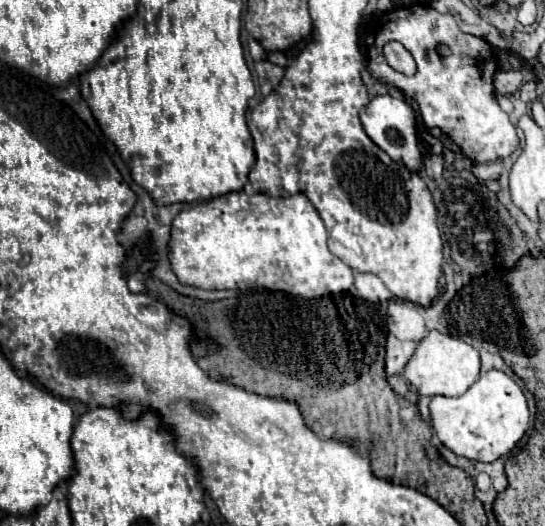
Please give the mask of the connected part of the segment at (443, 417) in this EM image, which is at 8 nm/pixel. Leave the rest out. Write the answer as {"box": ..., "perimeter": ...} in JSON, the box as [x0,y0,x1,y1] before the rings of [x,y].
{"box":[431,371,529,463],"perimeter":[[[503,371],[481,375],[461,397],[433,397],[431,425],[439,441],[459,457],[491,463],[509,453],[529,427],[529,409],[519,385]]]}

